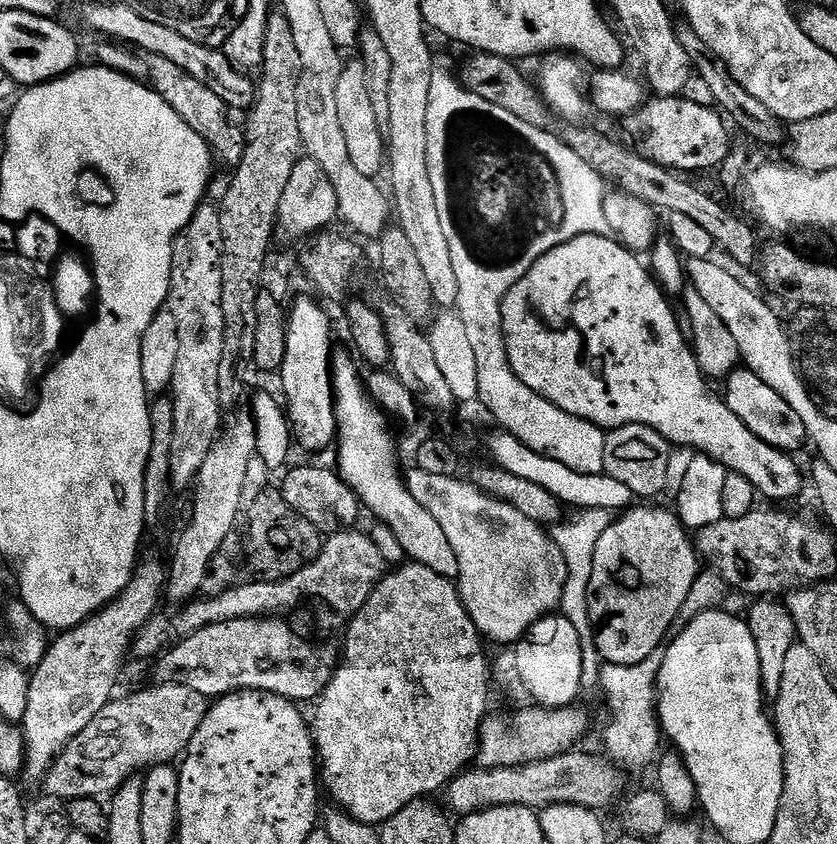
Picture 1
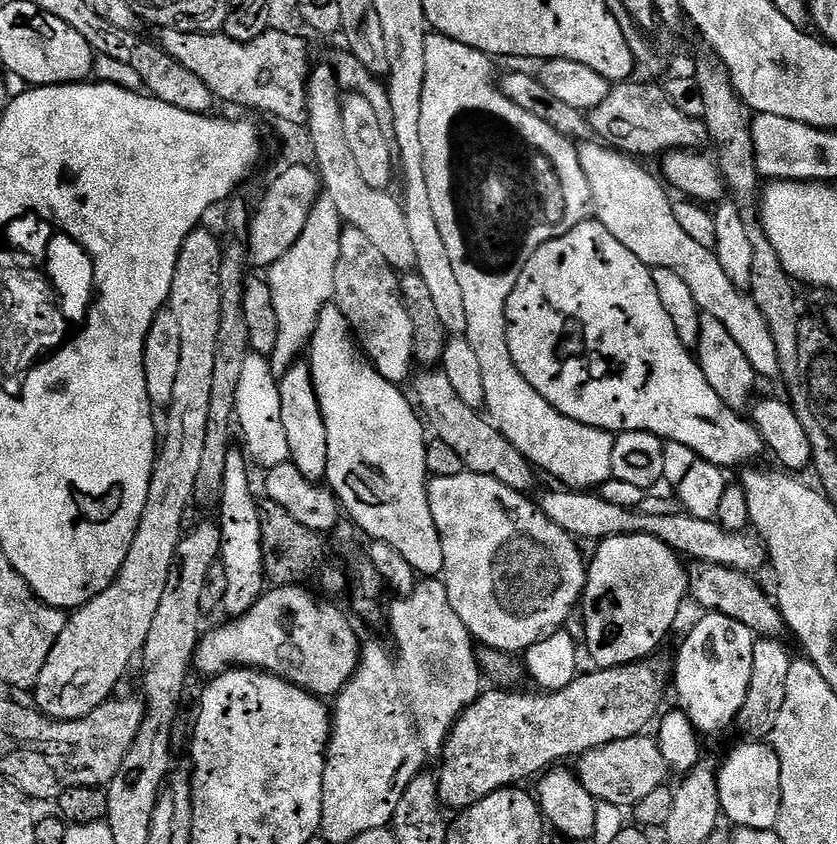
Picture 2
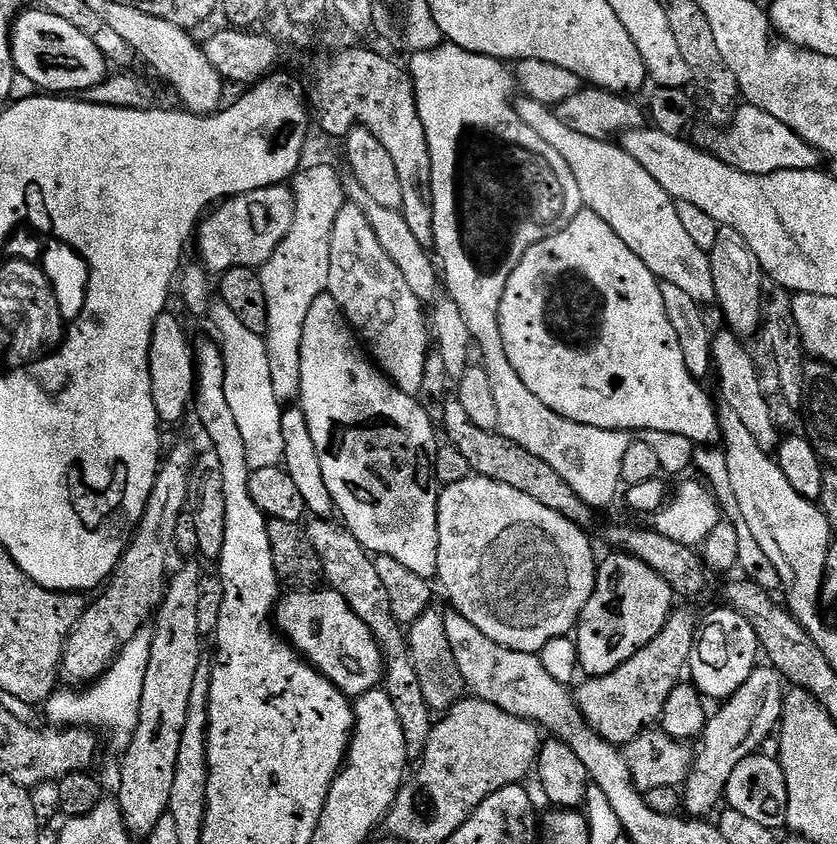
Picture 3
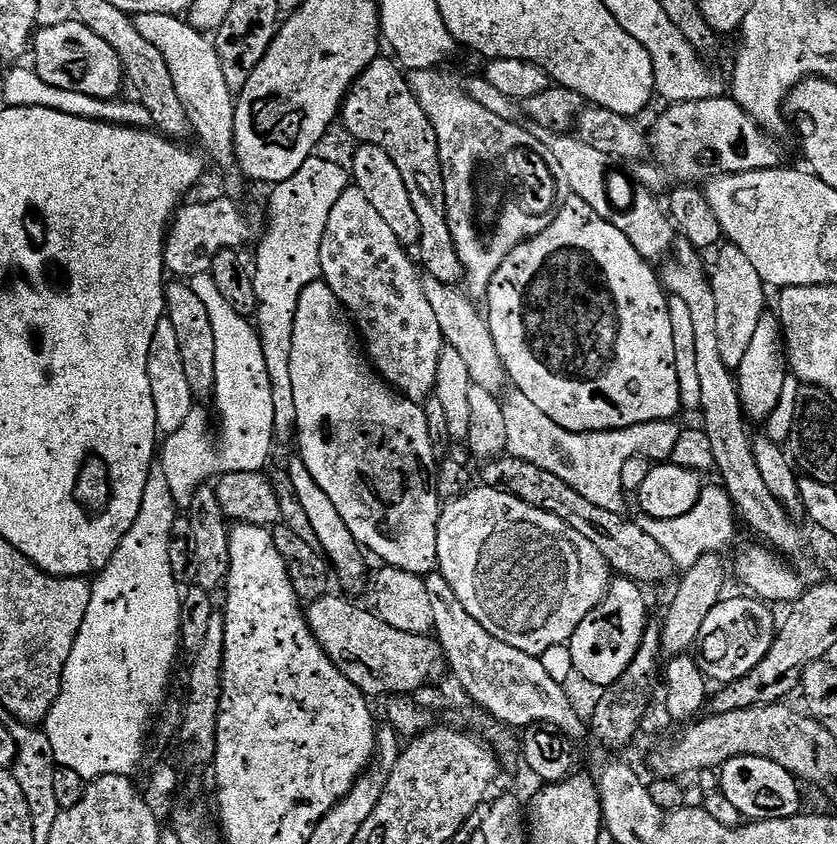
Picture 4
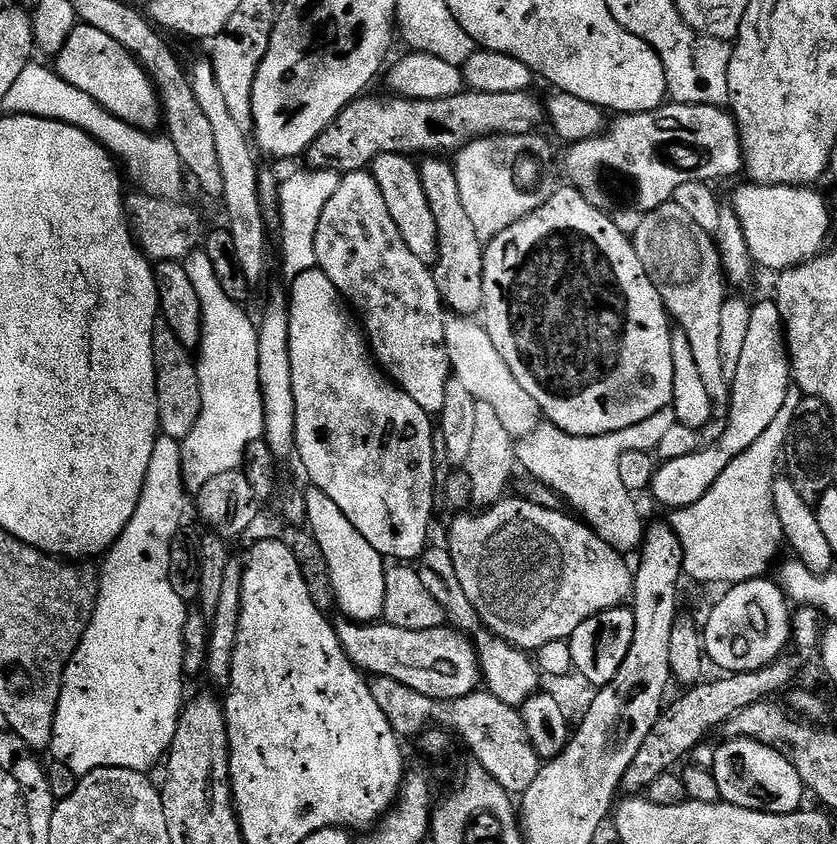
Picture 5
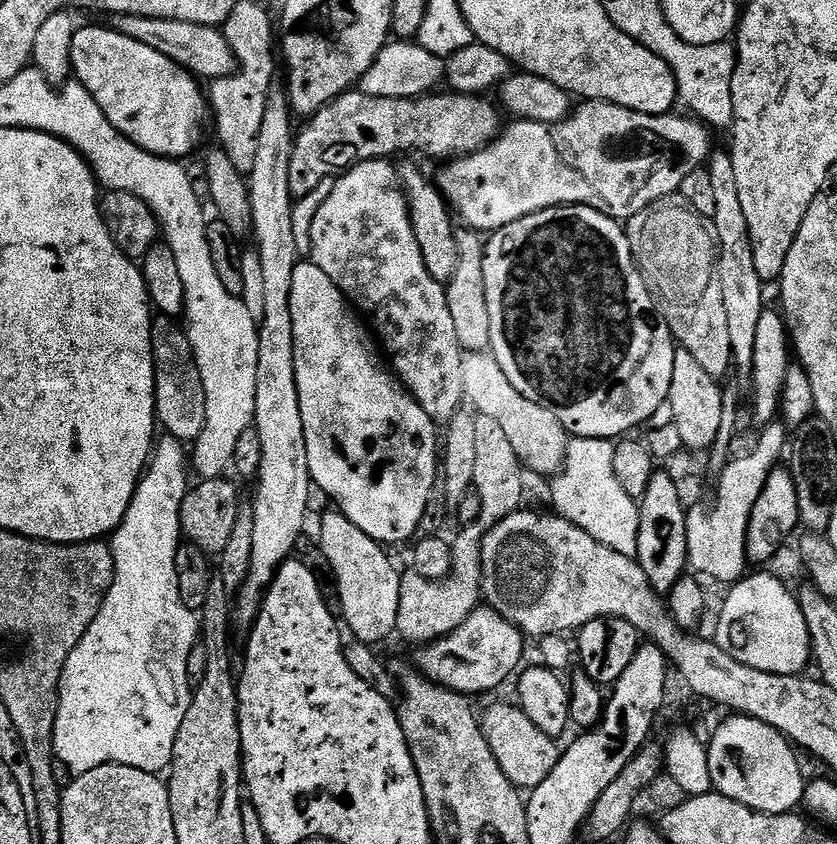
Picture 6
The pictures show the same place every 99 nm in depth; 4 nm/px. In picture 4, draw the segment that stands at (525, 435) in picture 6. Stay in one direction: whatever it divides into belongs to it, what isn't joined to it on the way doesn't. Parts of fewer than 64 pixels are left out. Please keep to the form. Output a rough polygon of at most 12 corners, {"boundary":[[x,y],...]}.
{"boundary":[[424,280],[444,339],[473,384],[506,384],[485,313],[455,284]]}

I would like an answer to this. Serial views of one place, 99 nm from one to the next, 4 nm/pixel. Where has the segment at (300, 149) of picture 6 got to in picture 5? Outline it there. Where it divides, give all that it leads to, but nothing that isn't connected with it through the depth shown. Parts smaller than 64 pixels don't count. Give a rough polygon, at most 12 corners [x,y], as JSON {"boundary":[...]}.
{"boundary":[[531,91],[352,100],[308,147],[309,169],[363,172],[382,154],[455,154],[530,136]]}

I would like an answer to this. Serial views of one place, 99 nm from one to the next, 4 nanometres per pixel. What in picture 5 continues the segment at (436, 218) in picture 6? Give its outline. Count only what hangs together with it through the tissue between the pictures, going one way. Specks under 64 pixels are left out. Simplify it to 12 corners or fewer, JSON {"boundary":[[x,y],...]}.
{"boundary":[[415,159],[370,165],[386,210],[418,262],[438,258],[438,226]]}

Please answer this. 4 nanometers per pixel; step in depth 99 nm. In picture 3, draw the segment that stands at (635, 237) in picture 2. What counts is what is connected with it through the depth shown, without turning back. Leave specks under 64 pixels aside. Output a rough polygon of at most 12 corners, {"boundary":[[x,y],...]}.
{"boundary":[[517,95],[566,158],[584,208],[657,280],[717,303],[709,253],[672,196],[619,143],[568,129]]}

